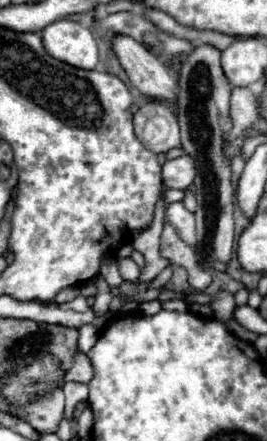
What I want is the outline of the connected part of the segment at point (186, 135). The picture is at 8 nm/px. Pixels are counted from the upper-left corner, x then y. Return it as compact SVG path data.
M195 46L193 52L187 56L187 60L181 66L181 80L179 80L179 126L181 126L181 148L193 156L199 158L199 172L195 180L195 196L197 196L197 244L195 244L195 256L197 264L203 270L211 268L211 262L229 262L233 256L233 244L235 244L235 230L233 230L233 186L231 186L231 168L225 160L223 146L227 140L223 134L231 128L229 122L229 96L233 86L223 74L221 68L221 52L211 46Z

